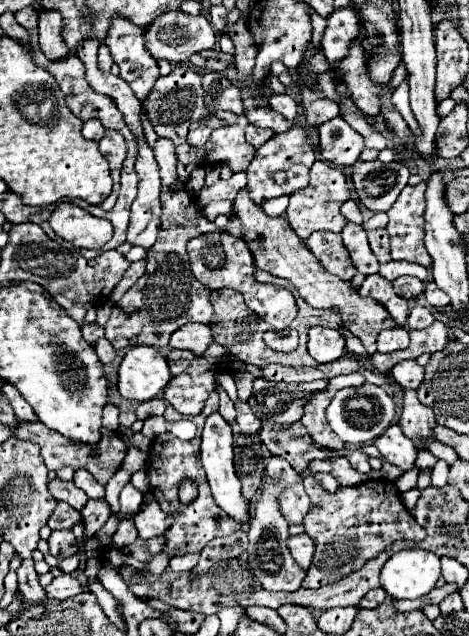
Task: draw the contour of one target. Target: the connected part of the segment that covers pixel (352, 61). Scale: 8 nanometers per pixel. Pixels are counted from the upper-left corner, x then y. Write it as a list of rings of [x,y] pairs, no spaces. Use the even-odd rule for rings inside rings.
[[[361,24],[359,28],[359,36],[349,44],[349,54],[345,56],[345,60],[339,62],[339,68],[343,72],[343,82],[347,86],[347,90],[351,92],[353,102],[357,104],[357,108],[367,114],[367,116],[377,116],[381,112],[381,98],[389,88],[399,88],[401,82],[407,80],[409,72],[405,70],[405,64],[401,62],[395,70],[393,76],[389,80],[389,84],[375,84],[369,76],[369,62],[381,52],[385,50],[385,44],[379,42],[375,44],[371,50],[367,50],[363,46],[363,42],[367,40],[367,32],[365,26]]]

